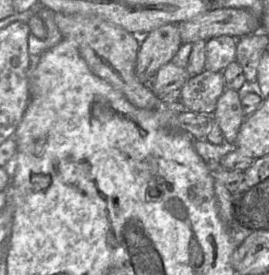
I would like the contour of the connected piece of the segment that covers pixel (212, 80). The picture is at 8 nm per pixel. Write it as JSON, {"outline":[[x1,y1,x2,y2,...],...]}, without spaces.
{"outline":[[205,68,185,82,180,90,180,99,186,110,213,114,217,100,226,89,222,73]]}

